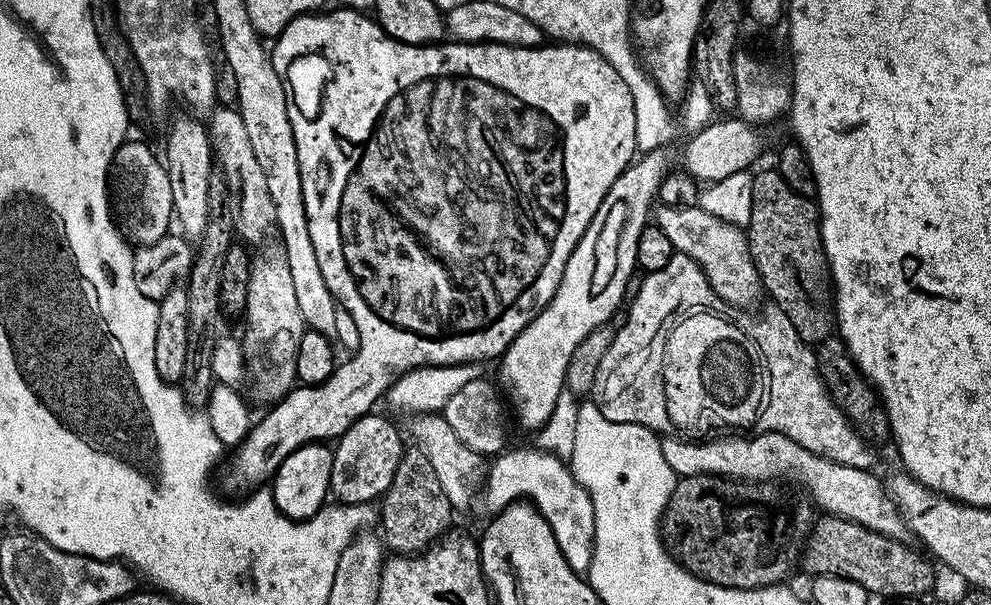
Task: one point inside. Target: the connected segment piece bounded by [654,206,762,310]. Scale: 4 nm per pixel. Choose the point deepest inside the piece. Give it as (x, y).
(720, 249)

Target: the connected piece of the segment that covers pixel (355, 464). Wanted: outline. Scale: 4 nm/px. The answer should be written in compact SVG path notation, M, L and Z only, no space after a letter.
M369 414L358 418L335 441L332 448L329 493L341 504L372 504L383 497L390 482L394 482L394 470L404 456L406 441L400 432L384 416Z

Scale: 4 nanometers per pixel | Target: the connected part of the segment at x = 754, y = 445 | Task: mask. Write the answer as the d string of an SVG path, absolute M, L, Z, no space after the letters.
M757 432L750 436L734 436L731 438L705 438L701 441L699 440L681 440L679 436L666 436L660 440L660 449L662 450L662 458L666 460L666 466L670 466L670 470L676 473L677 477L681 476L727 476L733 480L751 480L753 482L784 482L780 480L793 480L796 484L801 484L806 491L812 495L812 500L817 504L818 507L824 508L823 510L827 515L830 516L841 516L847 520L853 520L858 522L862 526L866 526L870 530L878 530L883 536L895 536L897 538L903 537L906 532L906 525L899 515L893 514L891 516L888 511L893 511L894 505L886 491L885 485L883 483L879 484L878 481L872 477L873 473L871 471L862 468L851 468L845 464L834 464L829 461L822 459L820 456L815 456L810 450L806 450L802 446L798 446L798 442L794 442L790 438L786 438L786 434L781 432Z

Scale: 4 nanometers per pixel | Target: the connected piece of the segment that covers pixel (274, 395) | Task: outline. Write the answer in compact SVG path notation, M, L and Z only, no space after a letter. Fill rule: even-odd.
M279 251L272 252L269 256L260 256L251 261L249 267L249 286L246 306L242 313L242 319L248 325L244 328L242 345L244 362L247 375L252 376L256 383L256 392L267 402L280 400L293 391L297 383L296 363L298 362L298 342L302 342L302 334L306 331L306 325L302 318L302 310L298 310L298 297L294 294L294 278L290 278L290 266L286 258Z

